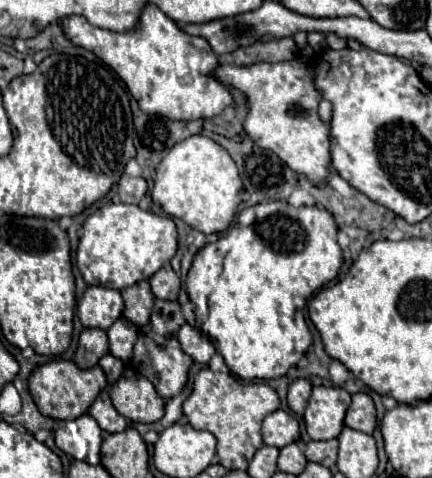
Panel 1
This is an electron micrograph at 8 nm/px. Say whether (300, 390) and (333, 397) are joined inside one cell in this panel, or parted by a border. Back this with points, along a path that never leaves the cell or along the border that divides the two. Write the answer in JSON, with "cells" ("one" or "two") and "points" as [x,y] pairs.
{"cells":"two","points":[[303,415],[308,400],[310,399],[313,387]]}

